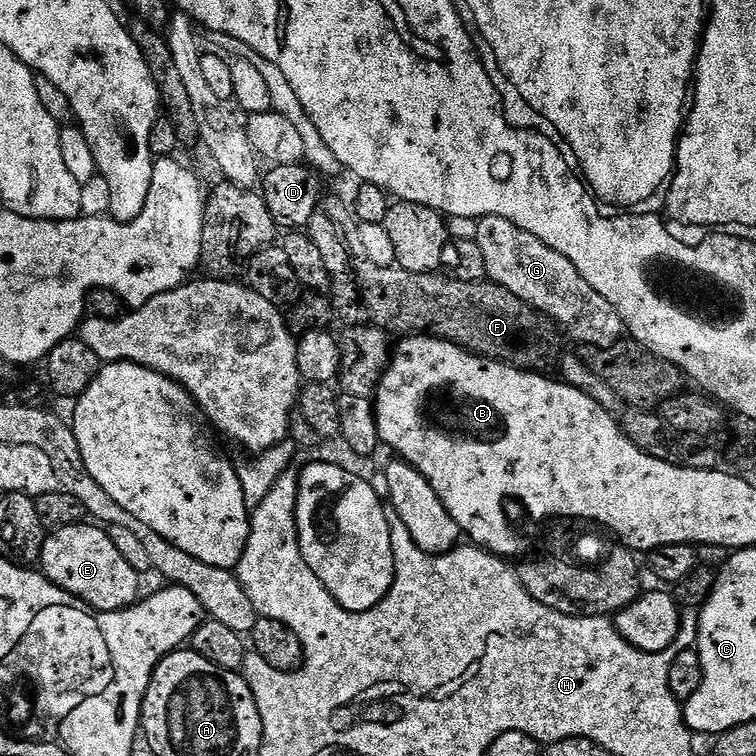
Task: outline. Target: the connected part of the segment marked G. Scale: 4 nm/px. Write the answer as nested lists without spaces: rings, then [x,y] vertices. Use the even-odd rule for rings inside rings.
[[[486,216],[479,221],[478,243],[488,263],[488,276],[495,283],[555,320],[569,333],[572,331],[582,343],[592,348],[609,348],[625,339],[626,325],[618,309],[582,278],[570,258],[546,246],[534,234],[501,216]]]

